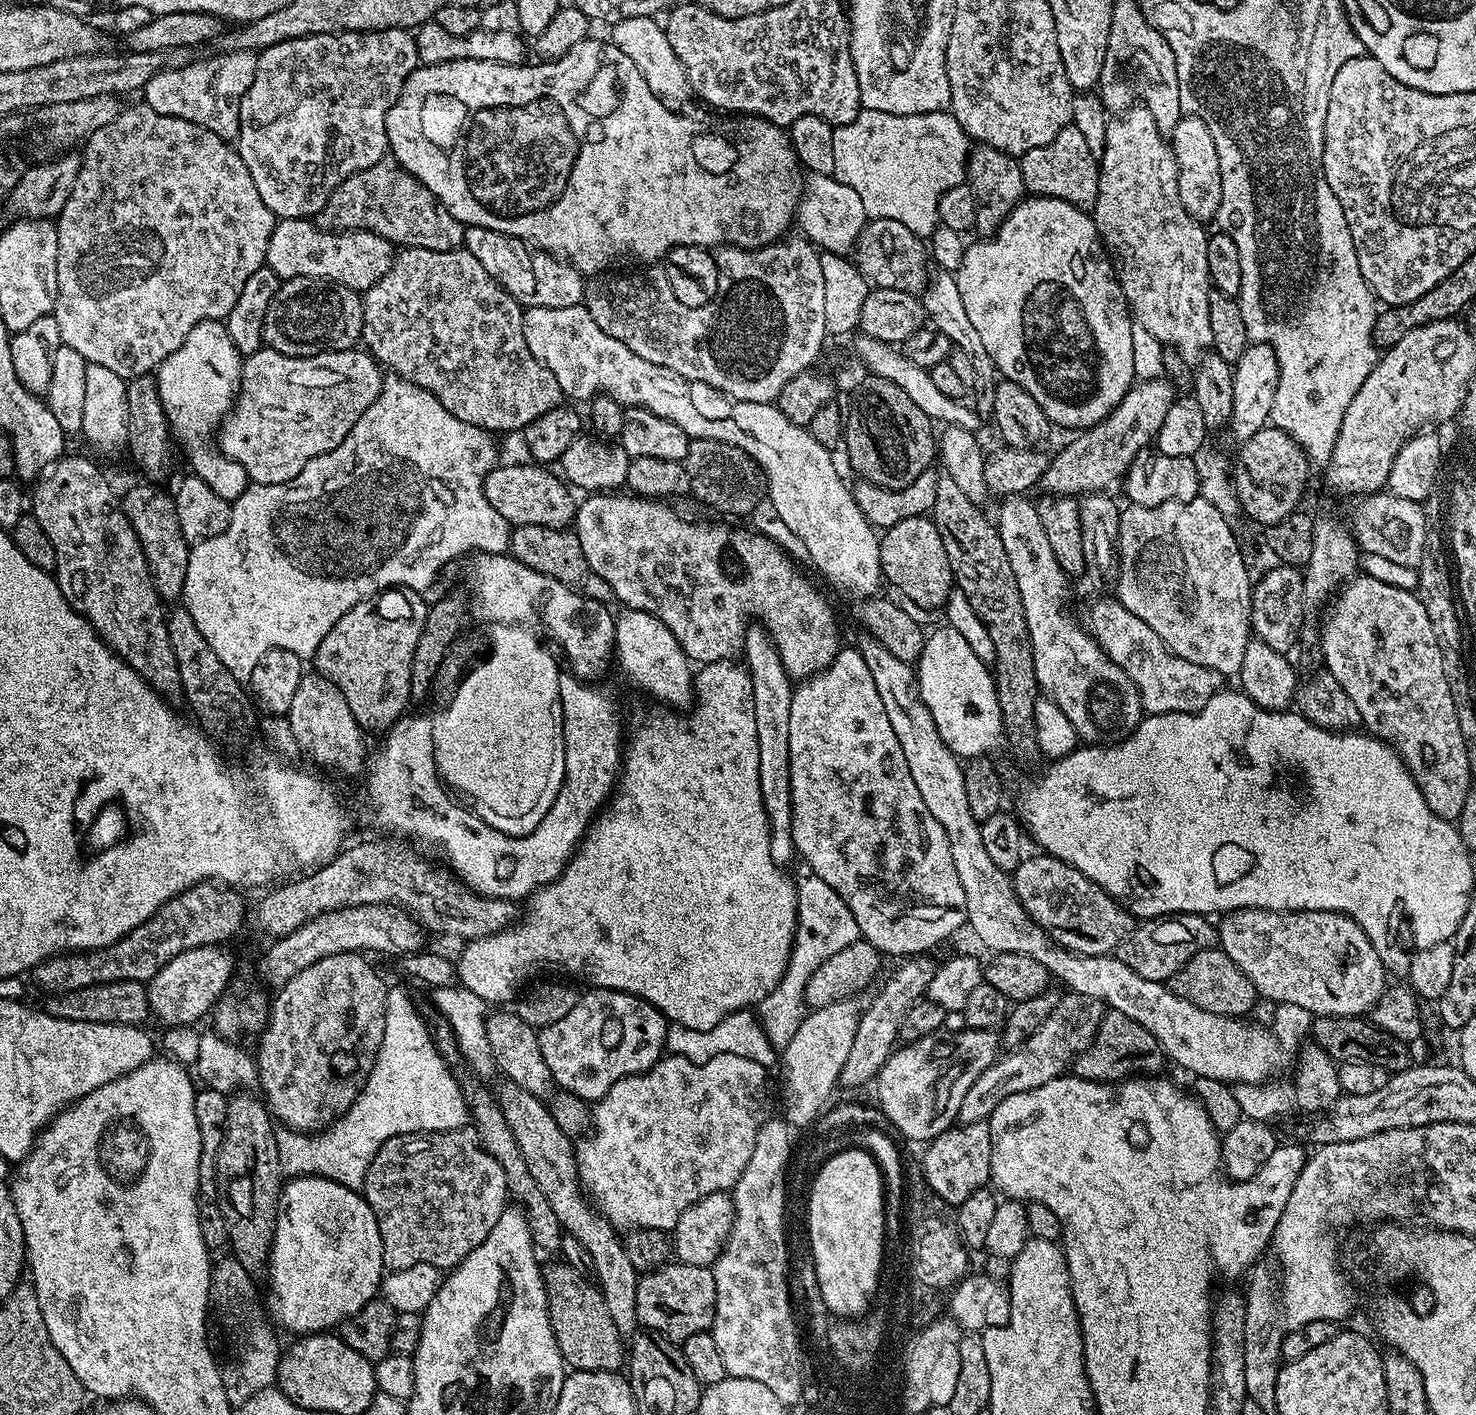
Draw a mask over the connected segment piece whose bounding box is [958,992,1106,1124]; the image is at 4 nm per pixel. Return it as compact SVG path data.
M1068 992L1061 995L1058 1006L1054 1008L1050 1018L1030 1034L1030 1038L1021 1048L1005 1051L996 1059L966 1090L966 1098L962 1098L962 1106L958 1117L960 1124L973 1124L979 1120L987 1120L993 1110L1010 1094L1022 1094L1026 1090L1034 1090L1051 1080L1057 1080L1069 1071L1070 1065L1094 1038L1098 1026L1102 1022L1106 1006L1100 1000L1090 998L1086 994Z

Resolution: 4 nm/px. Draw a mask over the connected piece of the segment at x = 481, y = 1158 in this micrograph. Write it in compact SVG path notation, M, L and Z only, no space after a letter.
M465 1126L455 1128L449 1132L425 1132L423 1134L407 1136L395 1136L385 1142L380 1147L378 1154L374 1154L374 1162L366 1170L366 1178L362 1195L365 1202L374 1210L374 1218L378 1218L378 1230L382 1234L382 1254L384 1255L384 1267L388 1270L406 1270L406 1266L418 1266L419 1264L429 1264L441 1270L451 1270L456 1265L461 1264L494 1230L494 1222L503 1214L506 1205L509 1203L510 1195L507 1188L506 1176L503 1174L502 1166L487 1153L487 1150L480 1144L479 1135L475 1127Z

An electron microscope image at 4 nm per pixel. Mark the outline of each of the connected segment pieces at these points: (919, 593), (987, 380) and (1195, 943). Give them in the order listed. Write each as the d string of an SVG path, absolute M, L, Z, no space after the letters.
M928 516L906 518L886 529L880 536L880 570L883 579L887 583L889 580L895 591L906 594L906 598L918 602L918 606L923 608L943 609L948 600L948 595L954 589L950 558L946 558L946 546L942 546L942 537L938 534L938 526L934 526L934 522Z
M936 270L933 273L922 293L925 317L930 321L931 327L942 330L946 338L950 338L953 349L970 358L974 364L974 392L976 392L974 407L981 414L991 413L994 406L994 390L998 383L994 358L986 354L986 346L982 346L982 337L978 335L978 330L974 330L970 317L966 314L966 305L962 303L962 294L958 291L955 275L943 270Z
M1177 912L1175 916L1158 916L1154 920L1137 923L1136 929L1116 947L1114 955L1123 964L1130 966L1134 974L1142 974L1142 978L1161 982L1171 981L1172 976L1178 974L1178 970L1182 970L1182 966L1186 966L1190 958L1194 958L1194 954L1202 954L1202 950L1217 947L1218 928L1210 921L1208 916L1200 916L1197 912Z

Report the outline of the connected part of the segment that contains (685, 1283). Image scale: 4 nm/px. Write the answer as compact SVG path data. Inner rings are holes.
M669 1262L653 1272L643 1273L636 1281L637 1325L673 1342L682 1342L690 1338L690 1334L709 1331L715 1309L716 1287L711 1267Z

